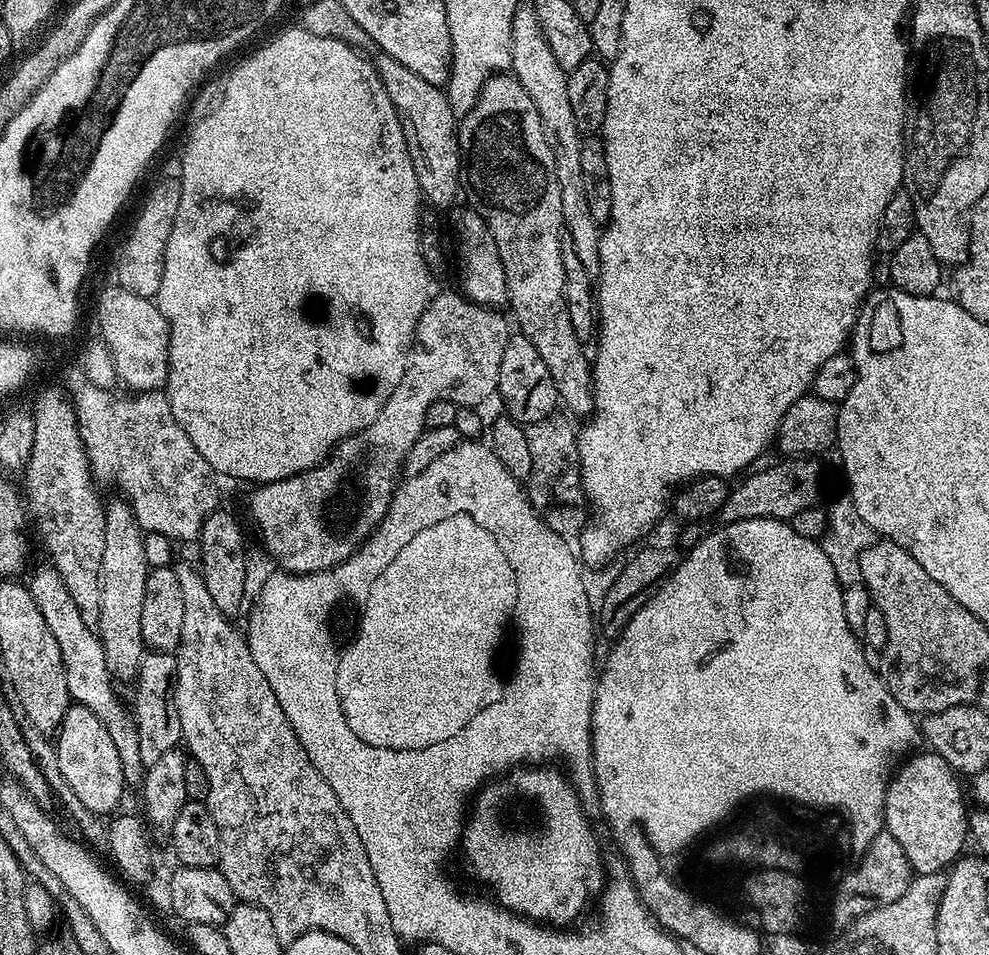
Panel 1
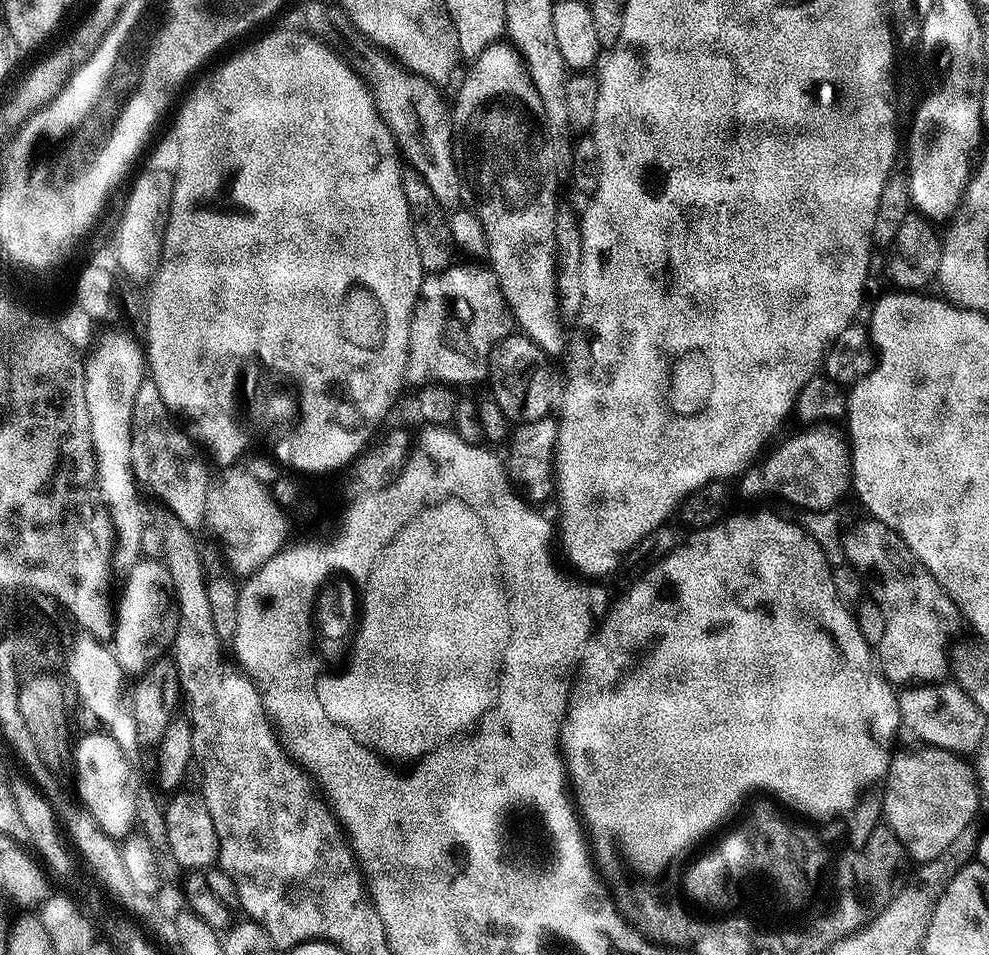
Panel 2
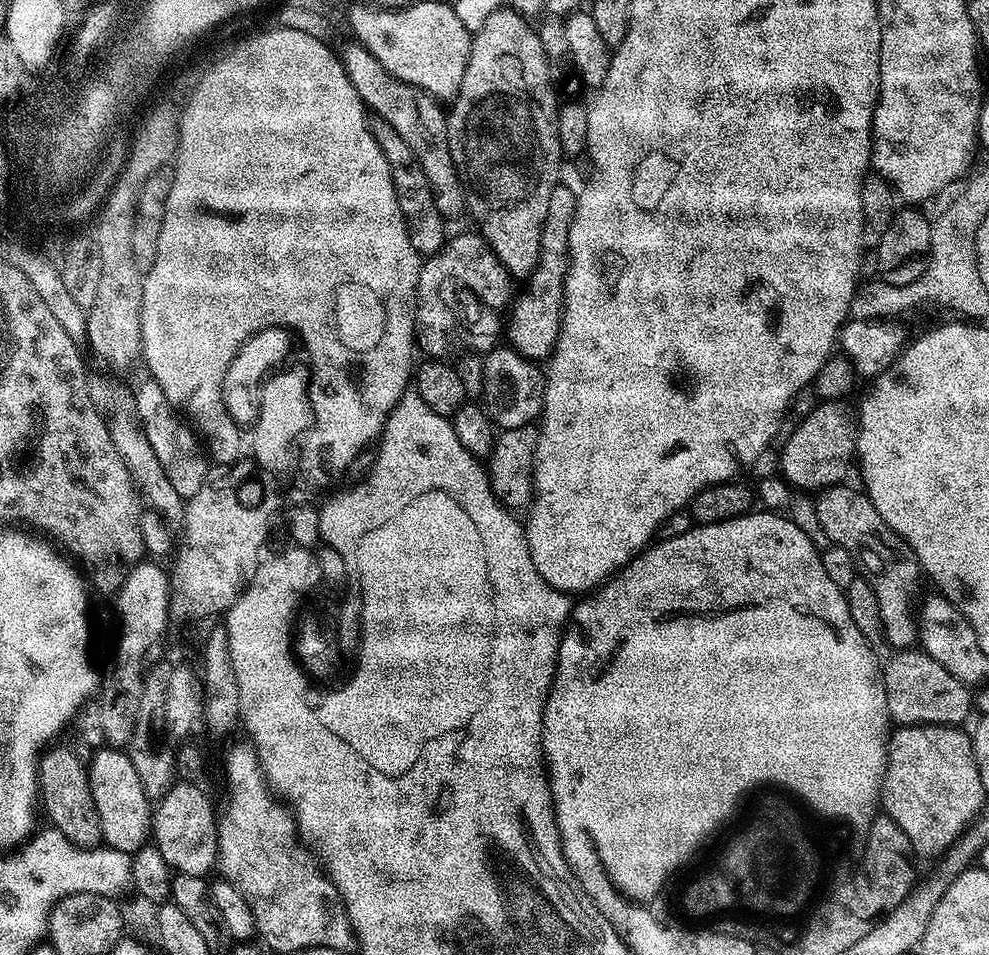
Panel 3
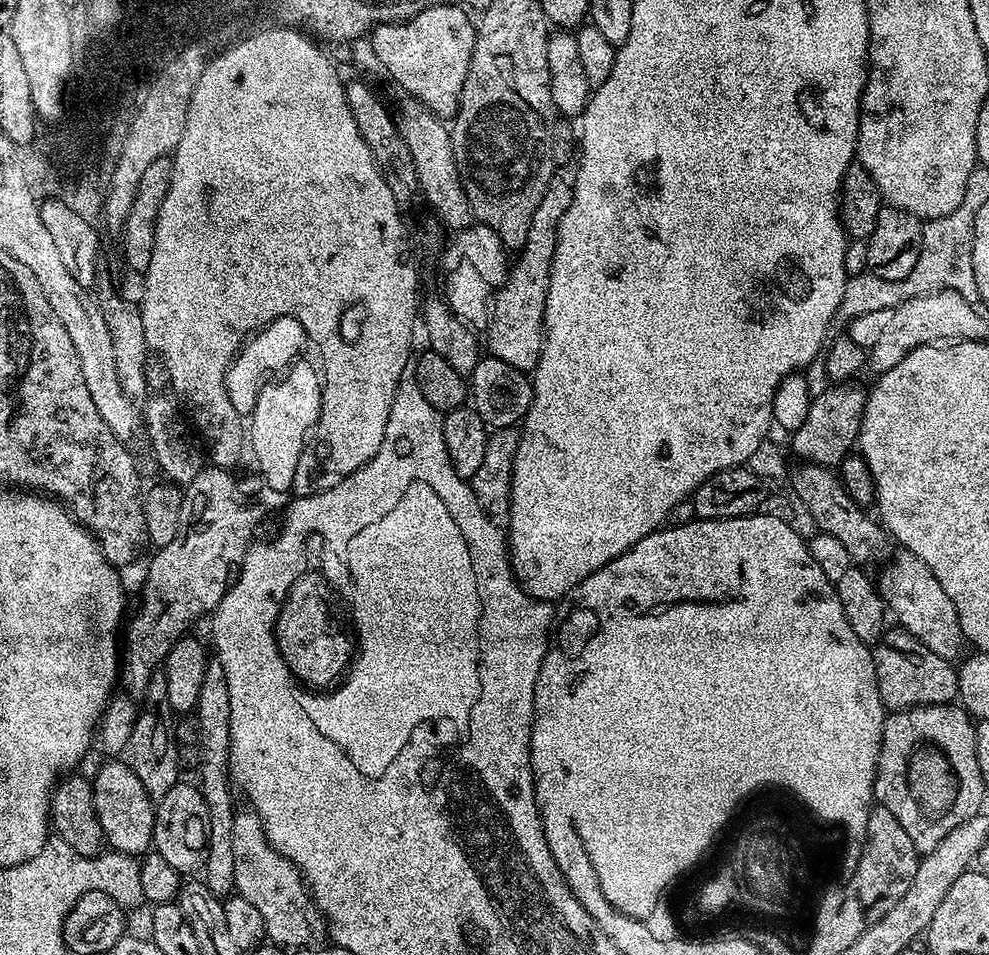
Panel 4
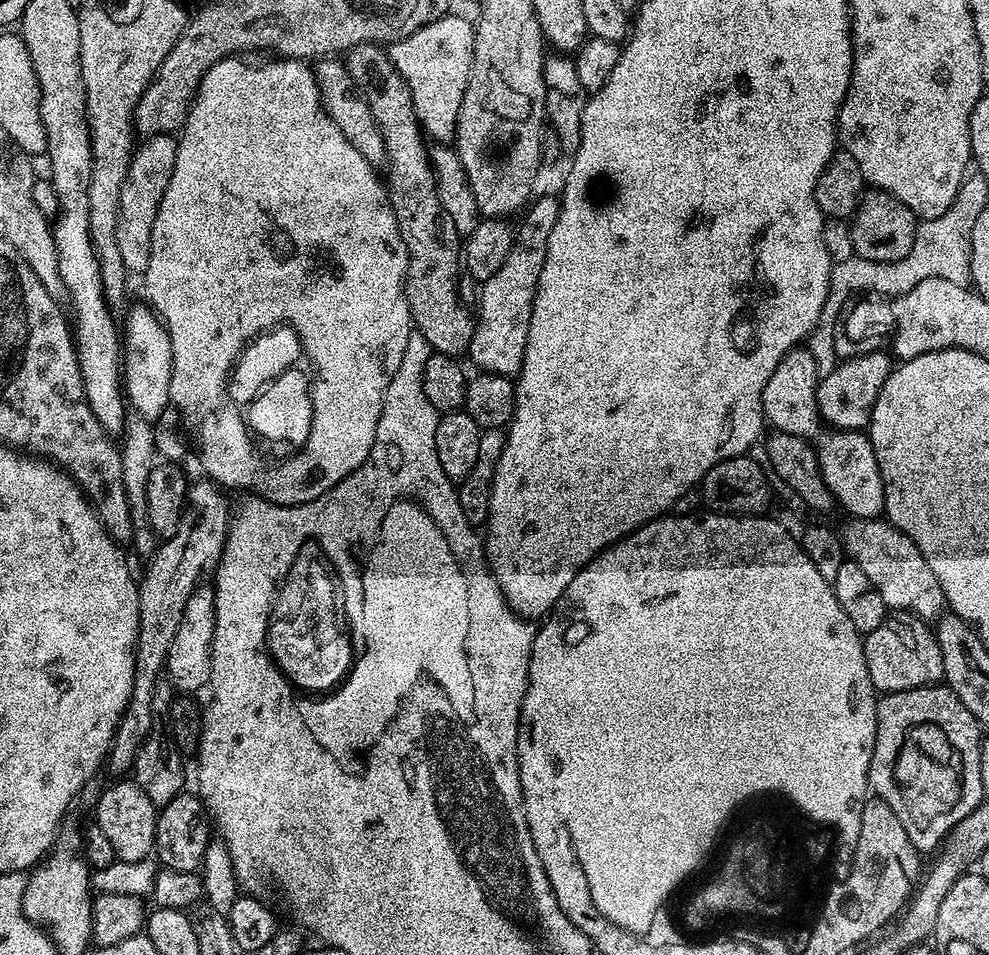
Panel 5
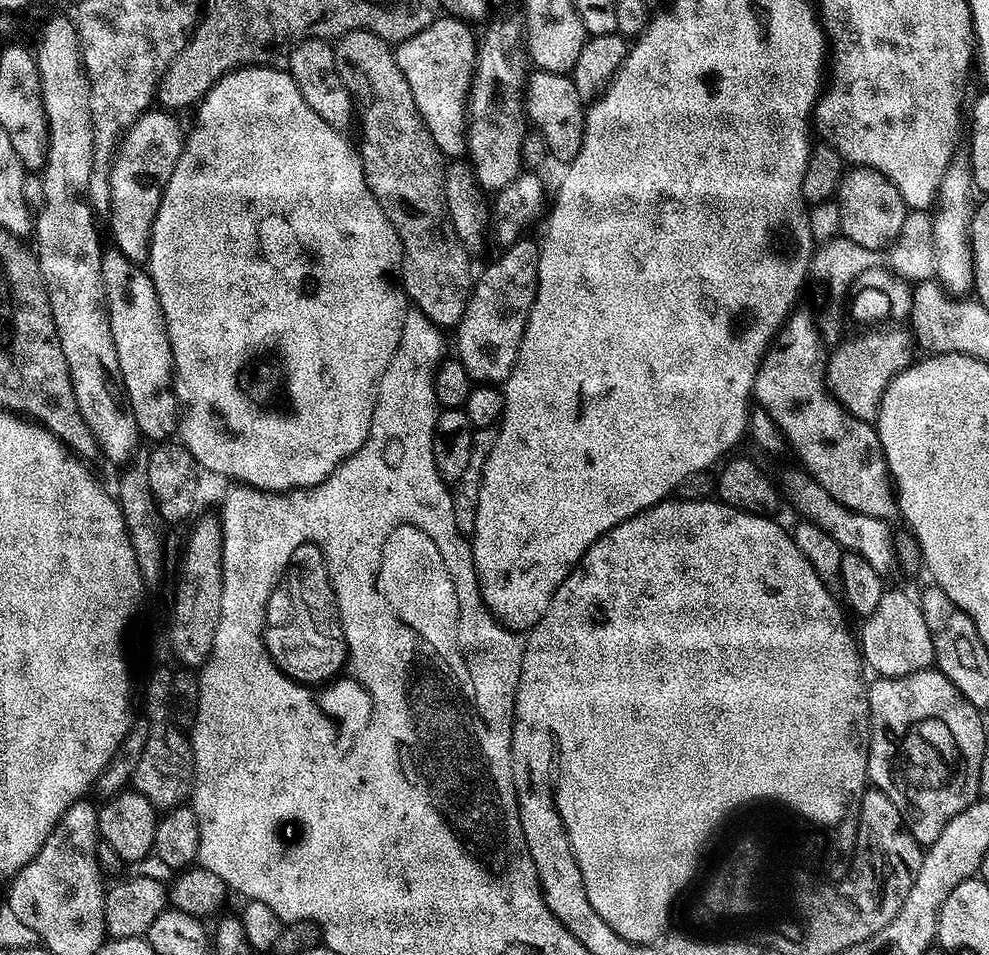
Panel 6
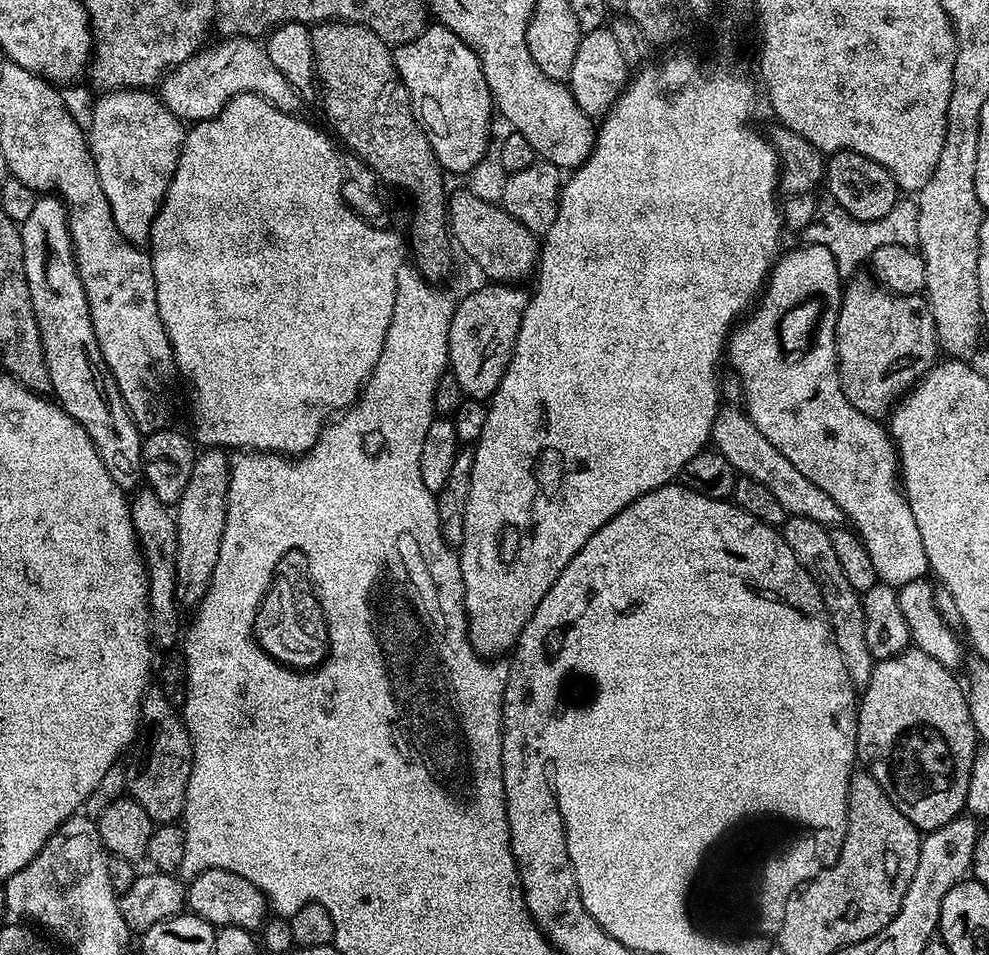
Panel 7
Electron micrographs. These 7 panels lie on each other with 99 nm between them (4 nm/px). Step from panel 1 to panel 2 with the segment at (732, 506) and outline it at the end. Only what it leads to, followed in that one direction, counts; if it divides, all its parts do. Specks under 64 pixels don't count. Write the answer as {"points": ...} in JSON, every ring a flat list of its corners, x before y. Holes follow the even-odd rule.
{"points":[[808,426,805,427,804,430,805,432,796,432,792,437,789,438,789,440,782,441,772,453,769,451,767,453,767,456,769,455,768,461,766,461,761,468,759,468,759,466,753,466,749,468,743,476,739,477,738,484,740,484,741,490,744,491,746,495,760,496,763,494,763,492,777,492,782,499,789,500,789,502,792,504,797,504,797,506,800,507,800,510,807,510,810,512,823,512,825,510,835,509,837,507,835,504,838,503,844,495,849,495,852,486,852,453,850,451,849,441,845,439,841,433,840,437,839,434,832,429,832,426]]}

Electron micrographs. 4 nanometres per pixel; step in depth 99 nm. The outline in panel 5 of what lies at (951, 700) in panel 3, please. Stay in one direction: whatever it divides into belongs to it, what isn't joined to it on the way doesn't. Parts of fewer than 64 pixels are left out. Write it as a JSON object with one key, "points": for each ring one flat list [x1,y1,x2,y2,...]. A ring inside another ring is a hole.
{"points":[[885,622,878,630,863,637,866,654,866,670,870,670,870,682,877,693,905,692,915,688,936,686,944,680,942,650,929,625,924,622,913,623,913,628,891,628]]}

